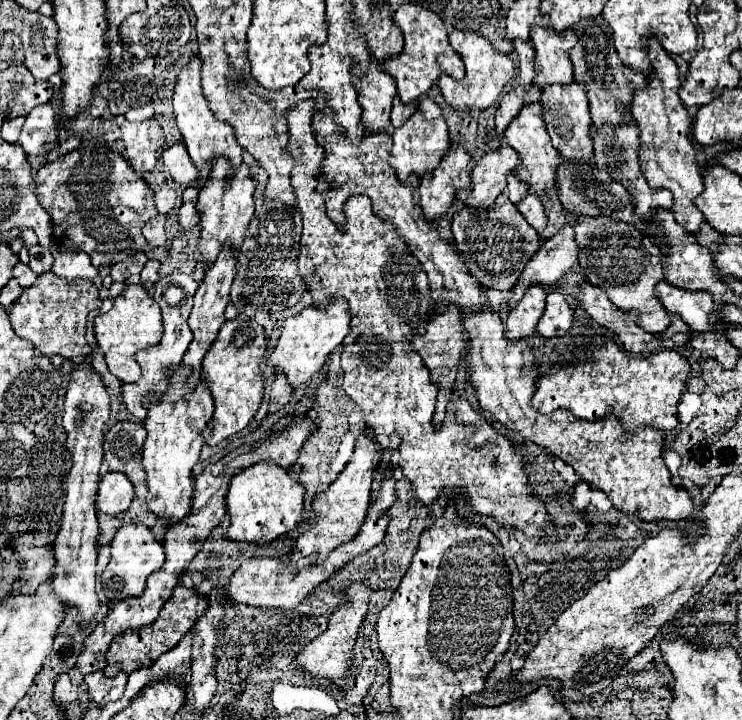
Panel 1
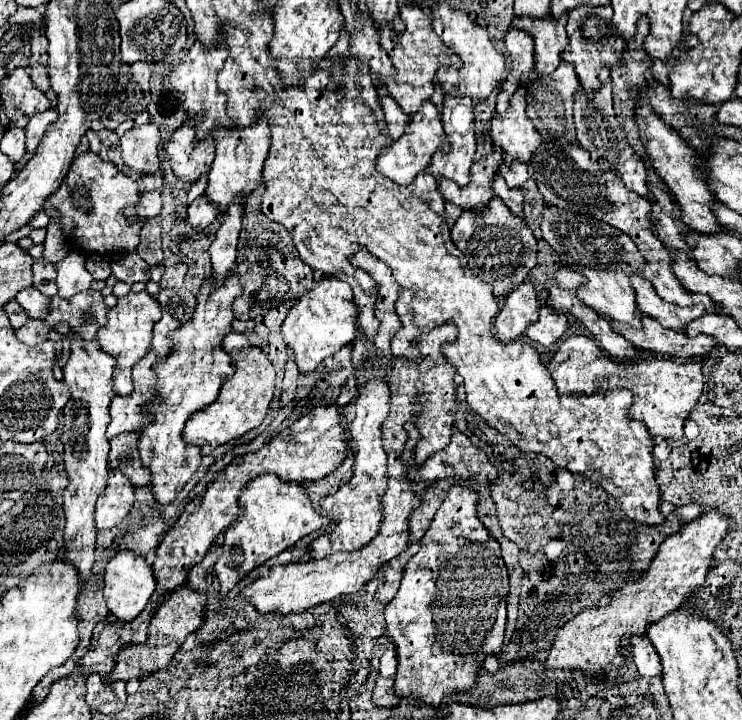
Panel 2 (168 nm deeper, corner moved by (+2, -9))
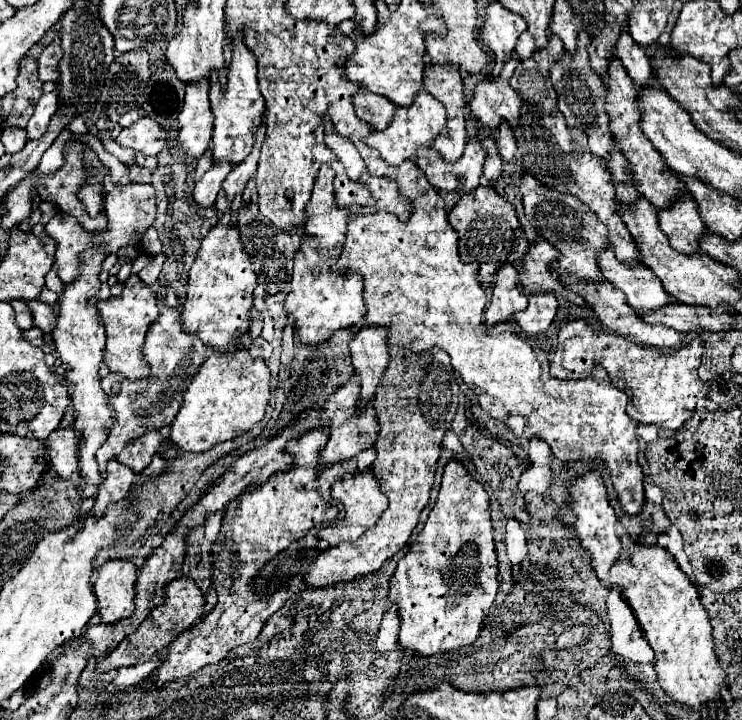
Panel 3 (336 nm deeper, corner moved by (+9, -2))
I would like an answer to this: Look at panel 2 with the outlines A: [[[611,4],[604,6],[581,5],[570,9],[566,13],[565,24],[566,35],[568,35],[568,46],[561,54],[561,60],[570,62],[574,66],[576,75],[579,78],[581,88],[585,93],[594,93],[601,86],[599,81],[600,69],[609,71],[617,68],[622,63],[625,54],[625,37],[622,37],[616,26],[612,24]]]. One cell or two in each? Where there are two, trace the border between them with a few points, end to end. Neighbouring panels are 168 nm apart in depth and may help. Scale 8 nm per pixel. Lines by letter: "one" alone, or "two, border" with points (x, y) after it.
A: one

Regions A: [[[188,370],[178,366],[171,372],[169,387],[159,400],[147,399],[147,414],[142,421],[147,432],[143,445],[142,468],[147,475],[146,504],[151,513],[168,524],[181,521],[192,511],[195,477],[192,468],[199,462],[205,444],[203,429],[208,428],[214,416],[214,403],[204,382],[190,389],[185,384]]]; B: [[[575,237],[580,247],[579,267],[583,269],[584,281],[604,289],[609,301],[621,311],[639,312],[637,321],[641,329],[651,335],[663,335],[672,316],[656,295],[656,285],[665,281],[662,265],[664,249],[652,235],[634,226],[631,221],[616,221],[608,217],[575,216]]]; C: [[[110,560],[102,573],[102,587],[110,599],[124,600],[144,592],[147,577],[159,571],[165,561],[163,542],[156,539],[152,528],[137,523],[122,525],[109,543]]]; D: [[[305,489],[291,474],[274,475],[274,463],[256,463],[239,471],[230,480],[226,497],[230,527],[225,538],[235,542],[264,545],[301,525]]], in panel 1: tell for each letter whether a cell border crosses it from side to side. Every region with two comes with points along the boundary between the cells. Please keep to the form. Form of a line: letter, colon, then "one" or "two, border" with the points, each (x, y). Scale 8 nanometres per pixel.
A: one
B: one
C: one
D: one

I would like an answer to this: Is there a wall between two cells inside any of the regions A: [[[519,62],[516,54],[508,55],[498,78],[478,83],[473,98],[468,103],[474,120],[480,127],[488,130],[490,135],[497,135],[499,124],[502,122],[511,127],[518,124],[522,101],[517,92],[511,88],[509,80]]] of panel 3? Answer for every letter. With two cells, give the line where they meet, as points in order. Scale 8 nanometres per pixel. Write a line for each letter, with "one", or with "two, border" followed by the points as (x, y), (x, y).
A: one

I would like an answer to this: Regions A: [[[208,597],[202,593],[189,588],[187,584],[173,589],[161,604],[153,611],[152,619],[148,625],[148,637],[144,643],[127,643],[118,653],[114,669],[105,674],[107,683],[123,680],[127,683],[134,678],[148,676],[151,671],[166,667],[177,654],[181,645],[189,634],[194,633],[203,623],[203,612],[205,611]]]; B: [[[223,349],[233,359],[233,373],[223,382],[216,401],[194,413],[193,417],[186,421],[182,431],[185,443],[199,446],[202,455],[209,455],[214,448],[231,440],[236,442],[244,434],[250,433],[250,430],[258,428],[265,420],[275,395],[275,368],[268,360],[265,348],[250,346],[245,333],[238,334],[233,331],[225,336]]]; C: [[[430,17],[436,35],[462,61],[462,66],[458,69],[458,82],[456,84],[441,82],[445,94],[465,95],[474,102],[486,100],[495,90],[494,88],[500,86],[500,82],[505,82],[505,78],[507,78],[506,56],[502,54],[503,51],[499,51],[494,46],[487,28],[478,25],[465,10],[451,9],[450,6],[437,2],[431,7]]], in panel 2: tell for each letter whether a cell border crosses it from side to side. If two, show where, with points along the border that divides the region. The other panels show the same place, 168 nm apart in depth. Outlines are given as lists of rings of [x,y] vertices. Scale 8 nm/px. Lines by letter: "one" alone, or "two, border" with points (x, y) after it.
A: one
B: one
C: one

